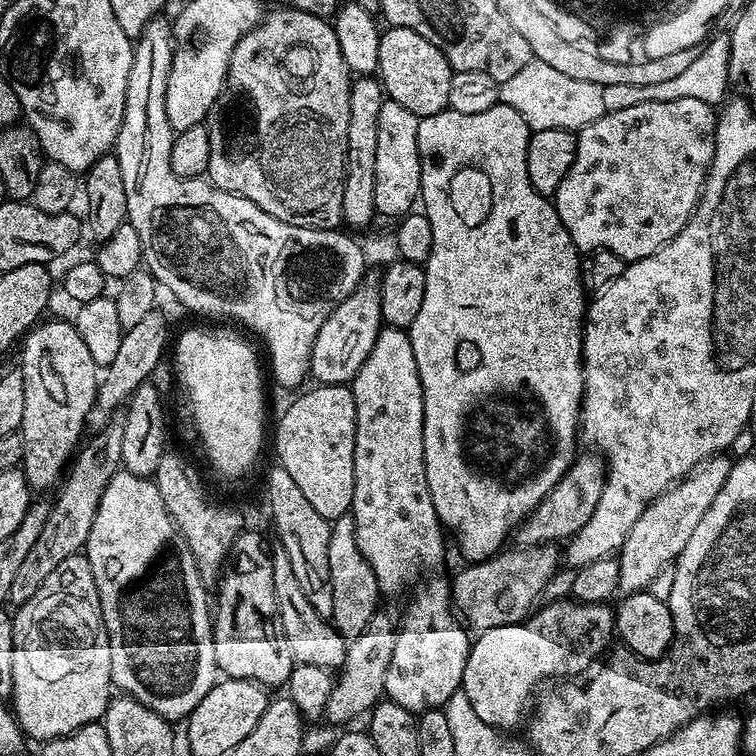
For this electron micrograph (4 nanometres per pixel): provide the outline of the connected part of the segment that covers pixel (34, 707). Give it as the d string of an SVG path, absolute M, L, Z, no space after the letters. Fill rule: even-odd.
M87 555L65 558L46 578L46 582L25 604L15 609L12 618L14 630L14 686L10 707L25 737L39 742L69 736L87 724L103 721L104 712L114 695L110 670L110 638L102 618L98 586L90 570Z

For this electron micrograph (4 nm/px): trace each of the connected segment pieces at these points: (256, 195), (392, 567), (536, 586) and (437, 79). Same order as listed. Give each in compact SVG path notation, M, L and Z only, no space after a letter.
M289 6L281 12L269 11L260 21L257 28L252 28L234 46L232 57L228 63L228 81L224 83L224 92L216 105L208 112L206 127L210 134L210 162L208 163L207 179L216 188L238 194L254 206L266 210L274 218L288 223L290 226L326 230L339 229L342 224L342 186L346 170L346 126L350 126L350 90L353 77L350 75L346 62L342 58L342 50L338 50L338 38L334 34L331 23L325 17L303 12L301 8Z
M381 327L380 336L374 342L366 362L358 370L356 377L350 381L356 407L356 433L354 434L354 498L350 514L354 518L354 534L358 538L358 550L362 550L362 558L374 570L374 578L378 578L381 593L400 592L408 588L419 576L432 572L444 560L444 536L438 514L434 510L434 502L430 498L430 486L426 482L426 462L422 434L424 433L424 399L422 398L422 382L418 378L418 362L414 362L414 346L410 345L407 331L402 328Z
M555 543L536 544L533 548L516 546L513 552L504 550L487 560L469 563L464 566L468 568L451 577L452 602L461 613L468 615L467 627L482 633L498 626L521 623L533 611L532 603L551 582L560 560L562 564L562 552L557 548Z
M385 27L380 33L376 72L387 99L398 102L398 106L406 106L406 110L416 116L438 114L448 108L452 67L442 50L438 50L434 42L426 42L422 34L414 34L414 30L405 28Z

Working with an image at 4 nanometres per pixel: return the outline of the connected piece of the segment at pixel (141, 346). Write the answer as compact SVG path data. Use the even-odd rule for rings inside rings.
M153 310L150 314L146 314L146 318L142 318L142 322L138 322L138 326L127 329L122 338L122 346L118 346L118 354L114 357L114 362L106 365L105 374L103 373L102 382L96 386L96 401L90 410L90 414L86 414L86 428L89 433L95 434L101 432L108 421L117 415L127 405L129 398L134 394L134 390L138 390L140 384L145 383L151 377L154 366L158 366L165 359L164 347L170 344L170 336L168 340L168 324L159 316L159 311Z

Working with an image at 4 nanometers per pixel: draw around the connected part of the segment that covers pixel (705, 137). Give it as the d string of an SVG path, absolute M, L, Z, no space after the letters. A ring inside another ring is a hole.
M698 98L644 101L617 112L605 111L594 122L579 129L574 166L562 178L554 203L562 226L581 253L610 250L625 262L641 260L670 242L696 211L716 149L716 117L713 105Z

